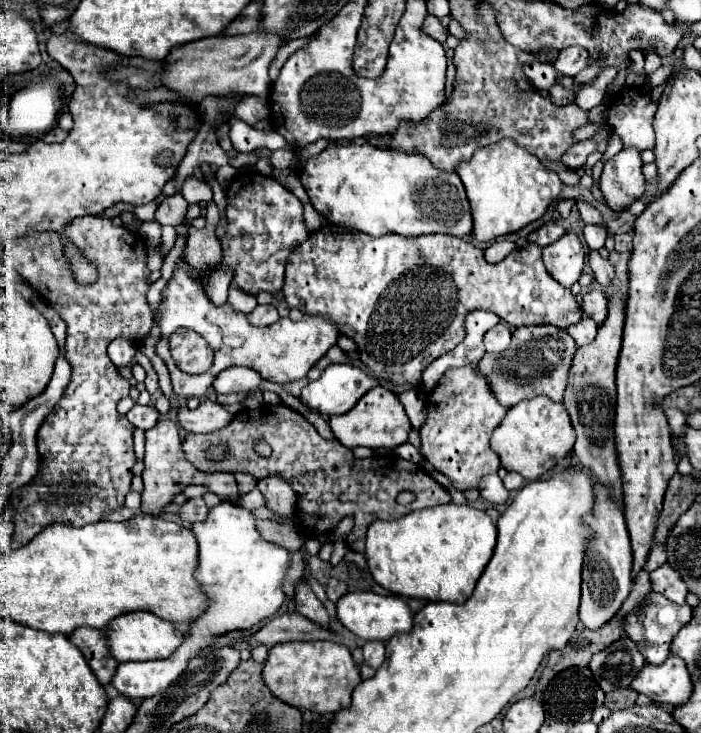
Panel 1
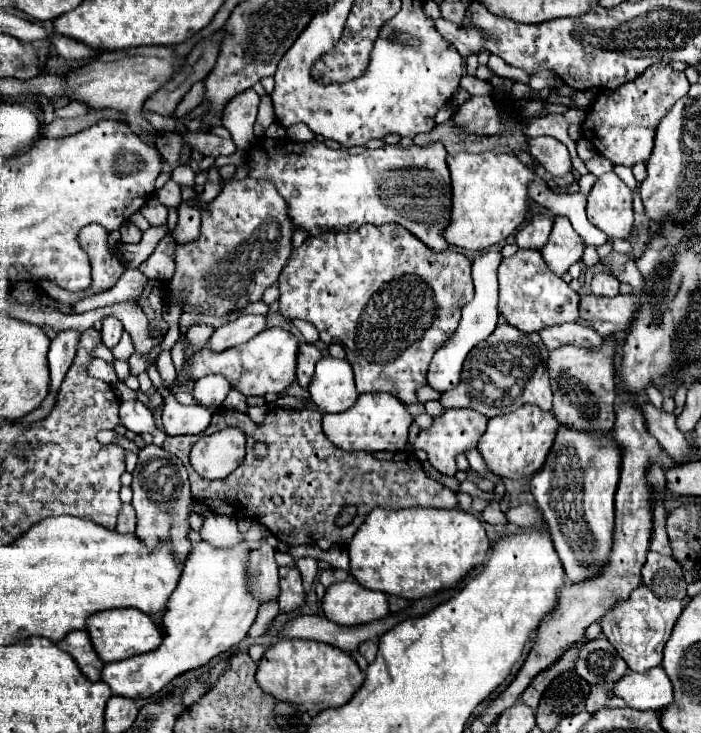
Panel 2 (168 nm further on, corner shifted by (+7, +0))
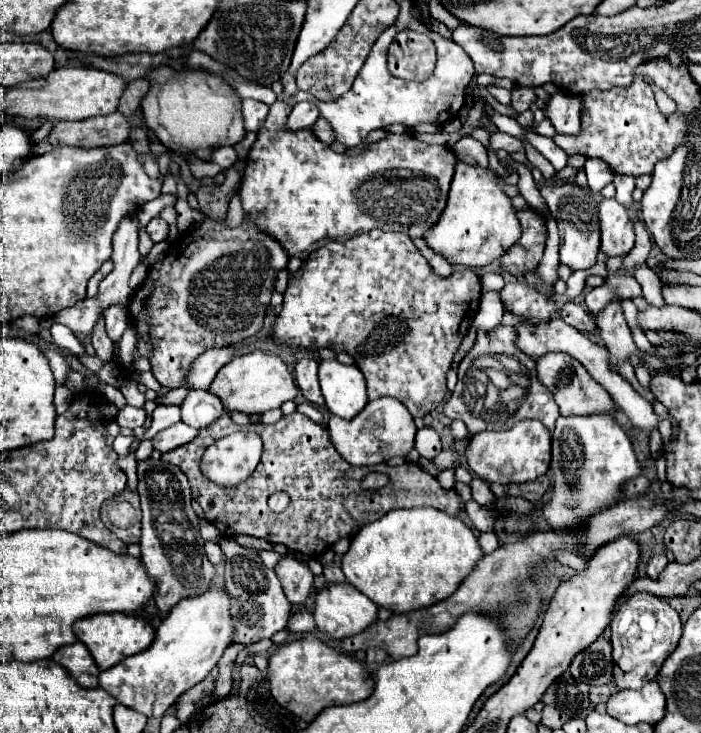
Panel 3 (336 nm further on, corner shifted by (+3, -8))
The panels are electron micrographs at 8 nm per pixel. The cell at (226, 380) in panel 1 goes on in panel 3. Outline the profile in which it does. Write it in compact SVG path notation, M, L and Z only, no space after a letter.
M190 390L184 402L180 404L180 410L182 410L182 422L198 430L210 426L224 414L220 398L206 390Z

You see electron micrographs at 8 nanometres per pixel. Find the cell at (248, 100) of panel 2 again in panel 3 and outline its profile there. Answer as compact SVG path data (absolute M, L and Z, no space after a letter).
M244 100L242 112L246 118L246 130L258 132L262 128L266 116L268 116L268 106L264 102L258 102L258 100Z

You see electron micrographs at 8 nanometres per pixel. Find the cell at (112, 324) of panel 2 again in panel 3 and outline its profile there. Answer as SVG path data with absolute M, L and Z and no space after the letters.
M110 306L110 310L104 310L104 320L106 320L106 332L108 336L118 342L128 328L128 308L126 306Z

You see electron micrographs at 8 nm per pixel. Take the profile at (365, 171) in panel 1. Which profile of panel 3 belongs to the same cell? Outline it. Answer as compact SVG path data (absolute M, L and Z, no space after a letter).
M280 100L270 106L264 128L258 132L258 140L250 150L250 162L244 170L238 190L244 212L254 218L256 226L276 238L288 256L296 256L300 260L306 260L310 252L318 250L330 240L350 238L372 228L382 228L386 232L406 232L412 238L414 246L428 260L432 270L442 278L450 276L452 266L444 256L426 246L424 232L438 222L438 216L446 206L446 194L454 176L454 166L458 162L454 152L446 146L424 144L412 134L388 134L386 138L370 144L360 154L338 154L316 138L312 126L288 130L286 122L290 112L292 106L286 106L286 102Z

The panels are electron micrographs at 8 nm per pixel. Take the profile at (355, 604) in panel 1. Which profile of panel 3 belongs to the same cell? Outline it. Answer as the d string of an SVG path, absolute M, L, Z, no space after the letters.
M328 582L322 590L316 592L314 598L316 626L332 640L342 640L342 638L350 638L352 634L360 634L376 620L376 614L378 614L378 606L348 582Z

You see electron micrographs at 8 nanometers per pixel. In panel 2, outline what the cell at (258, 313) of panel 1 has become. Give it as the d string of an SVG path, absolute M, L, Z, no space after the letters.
M262 314L240 316L238 320L216 328L216 332L210 336L210 346L214 350L226 350L226 348L244 344L264 328L266 328L266 316Z

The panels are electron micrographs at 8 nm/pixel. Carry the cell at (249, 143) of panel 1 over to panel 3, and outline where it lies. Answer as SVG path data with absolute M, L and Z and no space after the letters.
M226 146L226 148L218 148L218 150L212 150L212 162L216 162L216 164L220 164L224 170L226 168L230 168L234 162L236 162L236 152L230 148L230 146Z

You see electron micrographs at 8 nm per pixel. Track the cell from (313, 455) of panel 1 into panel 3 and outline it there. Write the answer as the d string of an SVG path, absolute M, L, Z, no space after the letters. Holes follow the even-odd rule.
M224 412L222 418L202 428L198 438L194 438L194 442L188 442L186 446L178 446L162 454L162 460L178 466L186 474L192 486L192 494L204 512L204 518L210 524L214 524L224 538L246 534L266 542L284 544L288 550L308 556L324 554L340 538L354 534L356 528L362 528L364 524L382 518L390 510L430 506L450 516L456 516L460 512L458 494L454 490L444 490L438 484L438 480L428 472L424 472L418 464L404 462L402 466L394 468L386 464L364 466L364 468L350 466L340 458L340 454L332 446L326 428L312 422L308 416L300 412L282 416L274 424L258 422L248 426L234 424L230 414ZM234 428L252 430L260 434L264 442L264 454L258 468L248 480L240 482L238 486L216 486L200 472L200 458L204 450L210 446L210 442L216 442L218 438L232 434ZM368 472L386 474L388 484L380 490L364 492L360 488L360 480ZM274 492L286 492L290 496L288 508L280 514L268 508L268 498Z

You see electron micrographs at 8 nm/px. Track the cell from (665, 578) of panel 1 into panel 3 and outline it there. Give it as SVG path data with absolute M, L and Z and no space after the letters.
M654 554L654 556L648 560L648 576L650 576L650 578L658 578L658 574L666 568L666 564L668 564L666 554Z

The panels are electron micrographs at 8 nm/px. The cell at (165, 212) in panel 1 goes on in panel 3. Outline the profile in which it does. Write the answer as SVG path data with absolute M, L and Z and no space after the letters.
M152 218L150 224L146 226L146 232L154 244L164 242L168 238L168 224L162 218Z

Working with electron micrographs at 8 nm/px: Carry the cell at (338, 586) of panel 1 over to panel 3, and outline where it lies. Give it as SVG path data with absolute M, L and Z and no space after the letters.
M336 564L324 566L324 578L326 578L328 582L346 582L342 568L340 568L340 566L336 566Z

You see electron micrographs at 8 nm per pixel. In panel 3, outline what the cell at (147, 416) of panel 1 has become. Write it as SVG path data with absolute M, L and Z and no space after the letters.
M124 406L120 412L118 412L118 426L122 428L138 428L138 426L144 426L146 422L146 412L142 408L134 408L134 406Z

